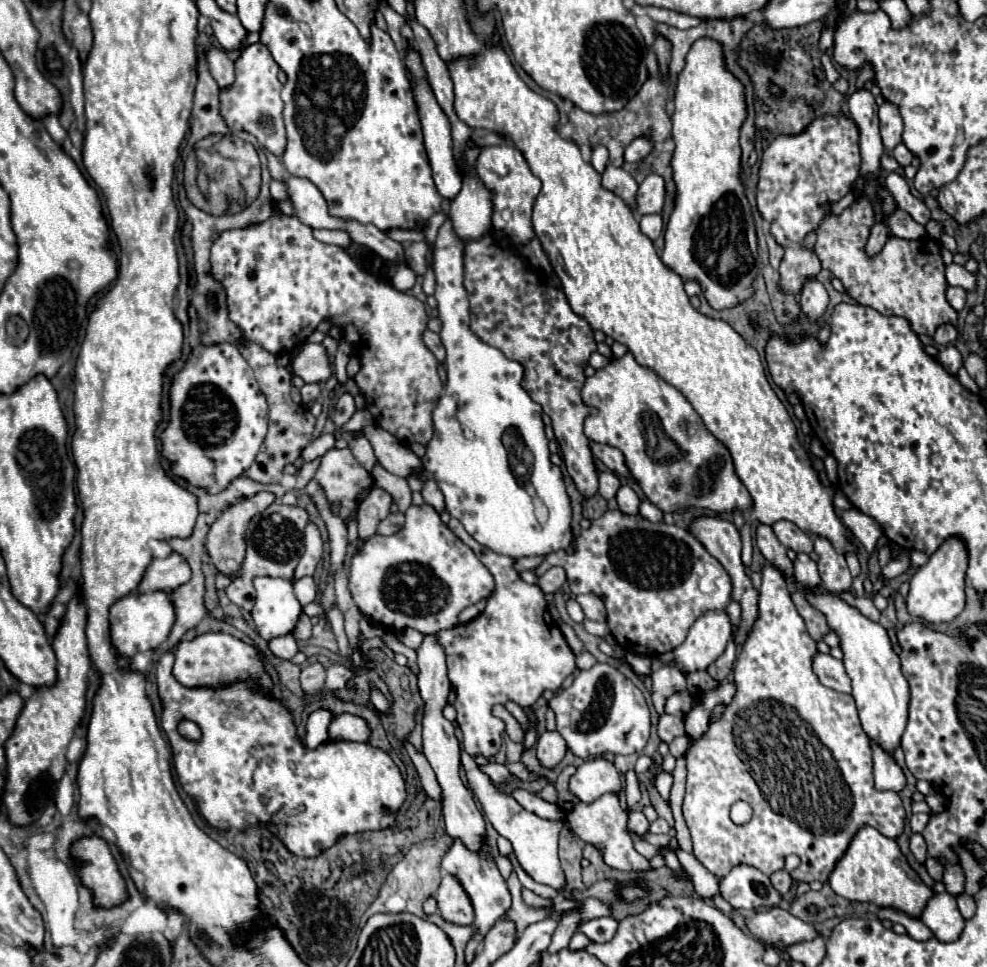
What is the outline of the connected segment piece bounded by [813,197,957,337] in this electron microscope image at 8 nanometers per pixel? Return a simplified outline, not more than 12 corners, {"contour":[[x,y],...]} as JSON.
{"contour":[[861,197],[817,229],[847,293],[917,335],[957,325],[941,243],[891,237],[867,259]]}

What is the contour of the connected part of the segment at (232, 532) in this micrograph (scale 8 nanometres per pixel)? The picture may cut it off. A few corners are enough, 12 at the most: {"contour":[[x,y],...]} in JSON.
{"contour":[[257,493],[233,503],[211,527],[205,547],[217,571],[235,575],[245,529],[275,501]]}

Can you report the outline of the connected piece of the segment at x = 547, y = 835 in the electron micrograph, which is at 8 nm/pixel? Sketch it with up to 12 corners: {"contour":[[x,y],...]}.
{"contour":[[461,750],[471,793],[537,883],[563,891],[559,821],[523,811]]}

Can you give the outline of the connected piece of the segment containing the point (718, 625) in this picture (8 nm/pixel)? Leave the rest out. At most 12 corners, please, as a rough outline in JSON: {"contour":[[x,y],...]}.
{"contour":[[705,611],[687,641],[657,659],[707,669],[731,639],[727,611]]}

